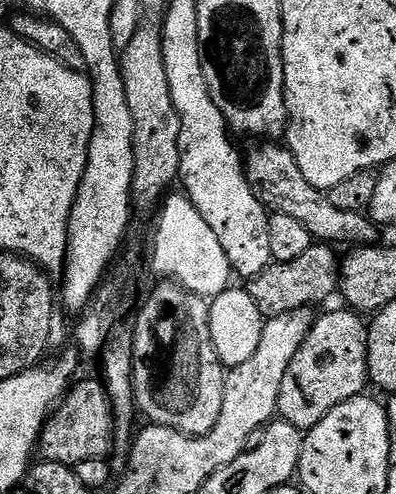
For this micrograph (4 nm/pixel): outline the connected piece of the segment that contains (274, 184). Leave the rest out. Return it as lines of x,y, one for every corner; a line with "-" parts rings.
258,140
247,154
244,154
246,179
260,204
270,214
289,216
297,220
304,228
308,228
311,239
322,244
339,244
351,242
357,248
379,241
379,227
363,212
344,212
332,205
329,193
312,188
308,180
300,172
300,164
296,164
296,156
292,156
289,146
278,140

